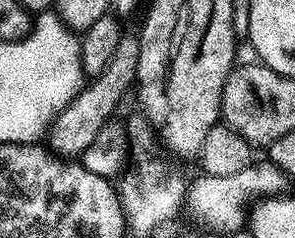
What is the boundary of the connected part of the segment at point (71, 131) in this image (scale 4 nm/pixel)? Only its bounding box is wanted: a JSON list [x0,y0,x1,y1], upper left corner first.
[47,42,137,158]

